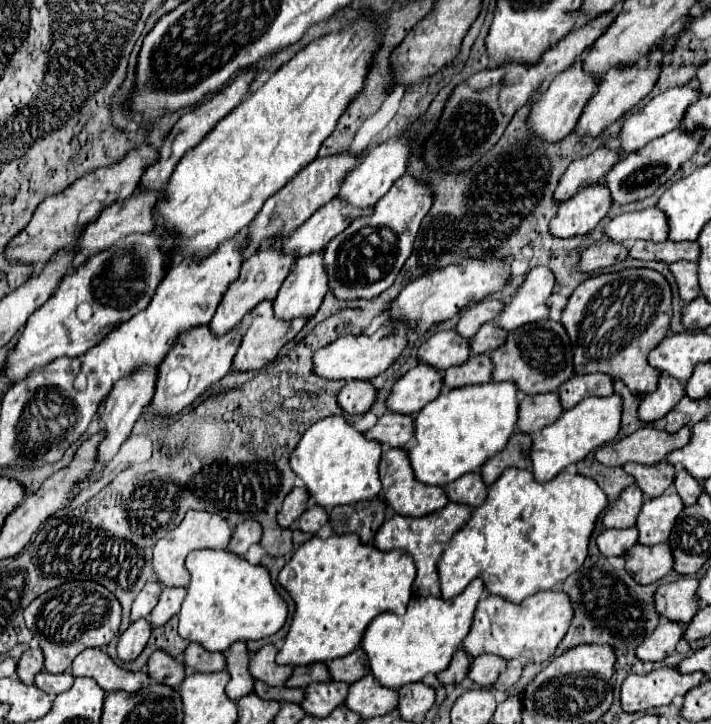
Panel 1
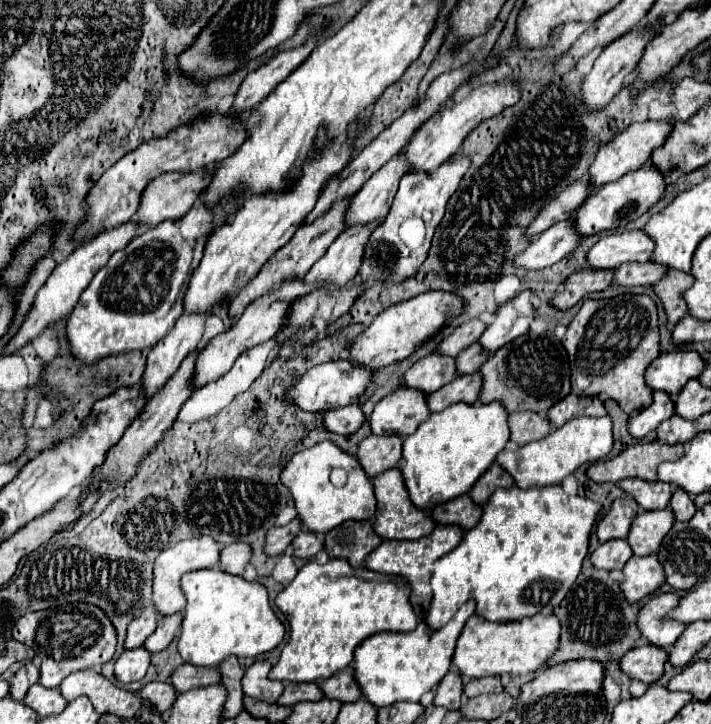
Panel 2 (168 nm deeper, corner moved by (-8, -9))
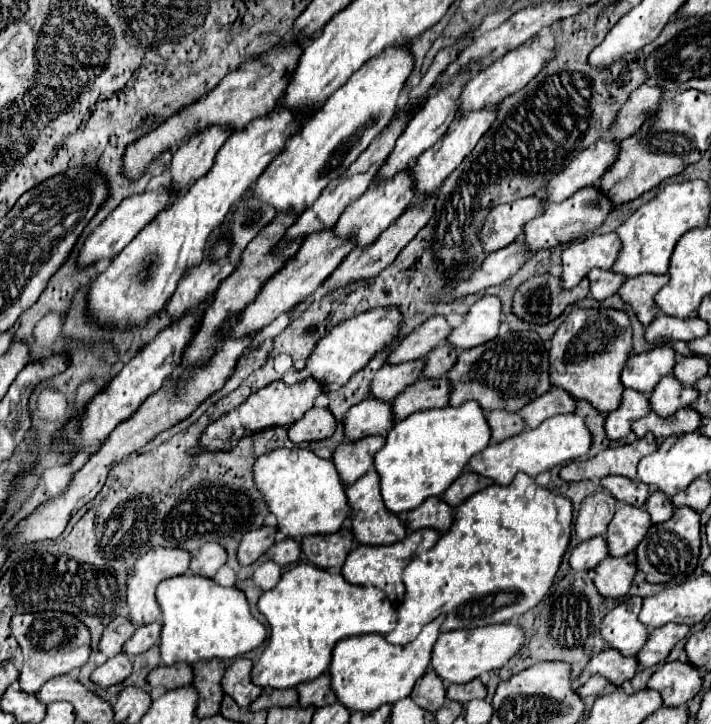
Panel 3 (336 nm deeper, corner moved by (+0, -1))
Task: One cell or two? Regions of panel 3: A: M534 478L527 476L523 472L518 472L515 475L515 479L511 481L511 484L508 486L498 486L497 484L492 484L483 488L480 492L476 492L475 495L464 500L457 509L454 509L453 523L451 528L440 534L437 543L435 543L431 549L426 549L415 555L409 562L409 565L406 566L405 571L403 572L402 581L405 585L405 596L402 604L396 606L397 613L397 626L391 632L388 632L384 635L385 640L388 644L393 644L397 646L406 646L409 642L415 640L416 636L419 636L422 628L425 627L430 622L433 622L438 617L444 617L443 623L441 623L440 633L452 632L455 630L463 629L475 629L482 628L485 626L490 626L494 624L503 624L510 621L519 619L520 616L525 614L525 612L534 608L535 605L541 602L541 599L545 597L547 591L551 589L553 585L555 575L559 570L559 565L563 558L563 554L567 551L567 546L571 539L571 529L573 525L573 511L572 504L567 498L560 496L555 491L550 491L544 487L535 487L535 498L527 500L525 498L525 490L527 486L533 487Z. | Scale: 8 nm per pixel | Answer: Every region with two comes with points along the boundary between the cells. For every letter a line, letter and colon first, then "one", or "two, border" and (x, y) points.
A: one

